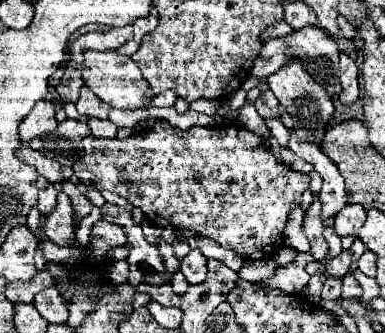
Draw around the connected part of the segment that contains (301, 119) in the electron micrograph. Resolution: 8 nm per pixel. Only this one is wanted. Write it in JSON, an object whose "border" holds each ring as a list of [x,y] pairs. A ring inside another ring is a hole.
{"border":[[[290,61],[286,67],[282,67],[282,71],[270,75],[266,83],[274,91],[276,99],[286,107],[286,113],[292,117],[298,141],[322,145],[328,123],[334,117],[334,103],[332,103],[332,97],[304,71],[302,63]]]}

